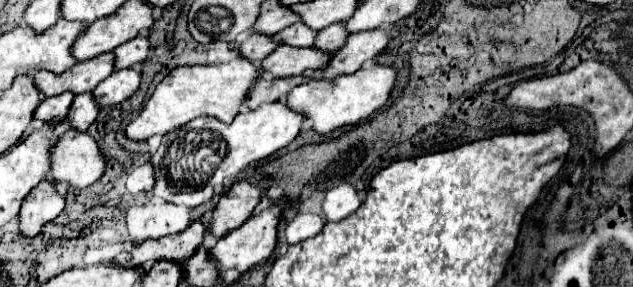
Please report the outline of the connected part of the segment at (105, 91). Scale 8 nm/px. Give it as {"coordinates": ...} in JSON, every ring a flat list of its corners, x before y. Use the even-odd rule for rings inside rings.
{"coordinates":[[125,68,125,70,115,70,113,76,105,78,101,84,97,84,97,88,91,92,95,102,99,104,99,108,107,108,107,106,115,106,123,100,127,100,141,82,141,72,133,70,133,68]]}

